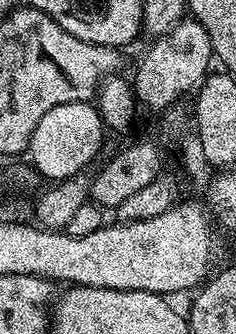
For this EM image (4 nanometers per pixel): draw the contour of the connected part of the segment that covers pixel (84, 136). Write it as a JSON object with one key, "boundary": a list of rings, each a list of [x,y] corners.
{"boundary":[[[71,102],[55,106],[55,110],[47,110],[43,118],[35,126],[35,134],[31,134],[28,159],[31,158],[32,167],[49,179],[49,182],[58,178],[74,176],[86,171],[89,163],[97,156],[101,143],[105,140],[107,129],[101,113],[89,102]]]}

